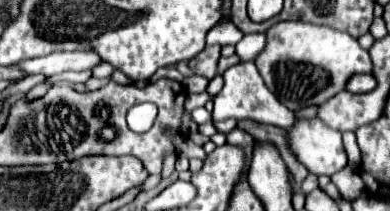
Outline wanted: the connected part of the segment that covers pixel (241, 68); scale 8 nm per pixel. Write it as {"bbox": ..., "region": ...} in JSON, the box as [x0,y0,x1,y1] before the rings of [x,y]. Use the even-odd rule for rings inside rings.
{"bbox":[213,61,295,129],"region":[[[253,61],[249,63],[237,63],[233,67],[229,67],[225,73],[223,73],[223,79],[225,79],[225,85],[223,89],[213,97],[213,103],[215,103],[215,109],[213,109],[213,119],[219,121],[219,119],[229,119],[229,117],[235,117],[235,119],[251,119],[251,121],[257,121],[257,123],[269,123],[269,125],[277,125],[281,129],[291,129],[295,125],[295,115],[293,111],[289,111],[263,83],[257,67]]]}

